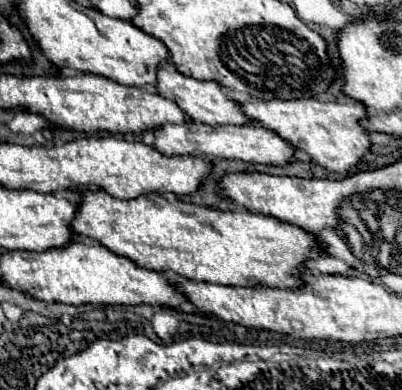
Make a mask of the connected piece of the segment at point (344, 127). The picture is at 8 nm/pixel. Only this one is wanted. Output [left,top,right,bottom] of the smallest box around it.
[238,96,370,174]

